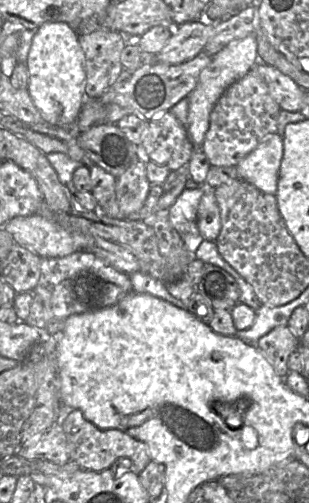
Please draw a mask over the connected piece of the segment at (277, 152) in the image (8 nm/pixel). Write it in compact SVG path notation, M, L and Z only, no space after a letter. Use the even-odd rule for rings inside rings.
M268 134L237 166L238 179L258 190L275 195L284 143L279 135Z

